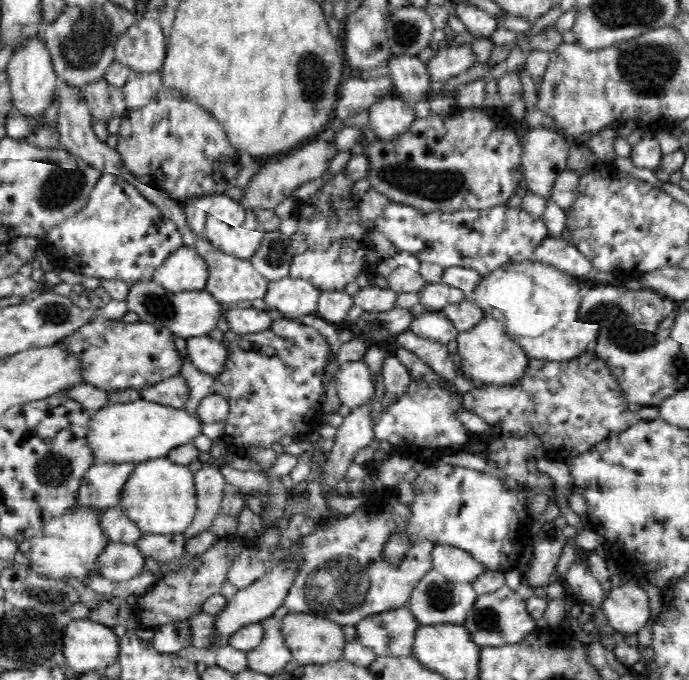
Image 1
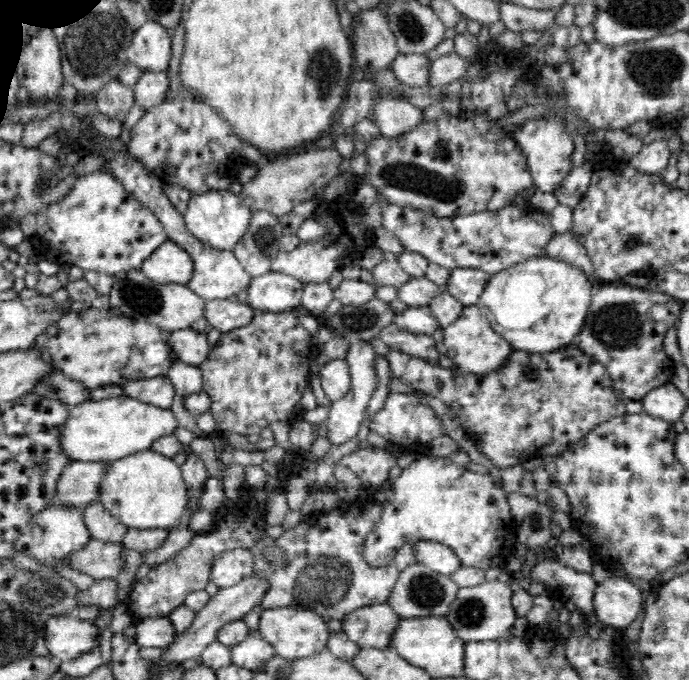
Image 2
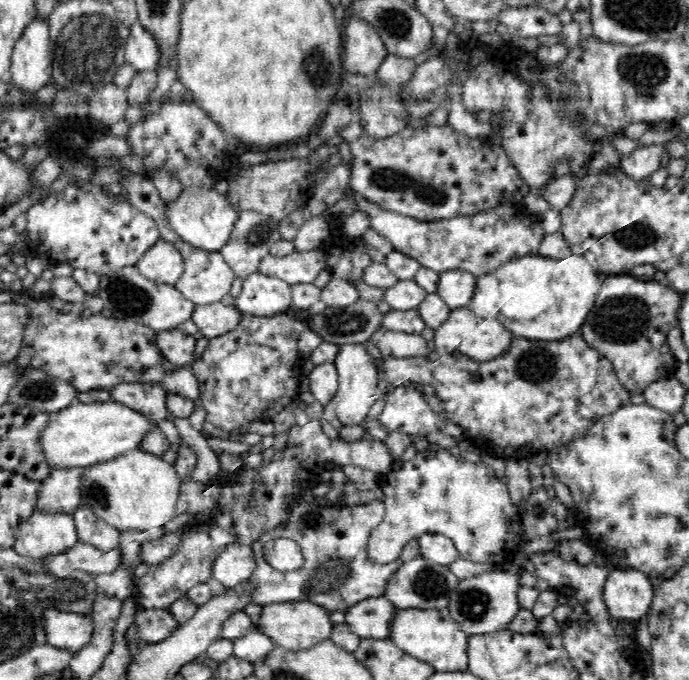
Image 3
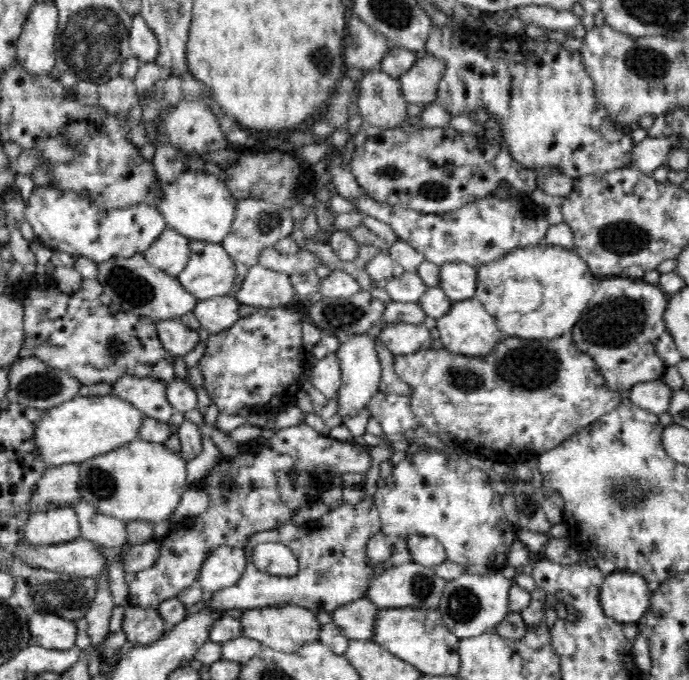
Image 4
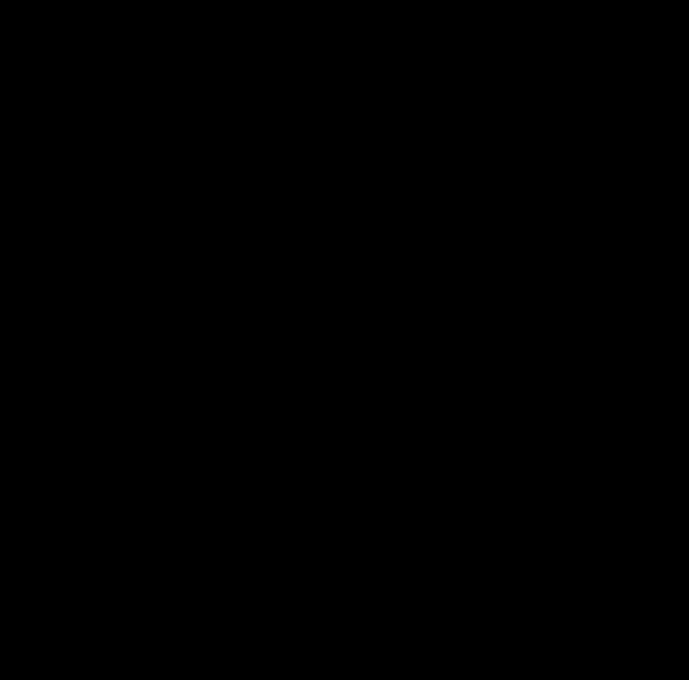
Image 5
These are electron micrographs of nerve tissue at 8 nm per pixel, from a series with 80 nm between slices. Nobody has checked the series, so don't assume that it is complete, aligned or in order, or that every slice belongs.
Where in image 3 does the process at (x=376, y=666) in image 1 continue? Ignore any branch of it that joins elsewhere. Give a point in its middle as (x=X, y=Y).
(x=398, y=677)

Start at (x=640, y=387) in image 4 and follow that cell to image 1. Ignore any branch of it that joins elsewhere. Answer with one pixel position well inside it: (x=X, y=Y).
(x=684, y=409)

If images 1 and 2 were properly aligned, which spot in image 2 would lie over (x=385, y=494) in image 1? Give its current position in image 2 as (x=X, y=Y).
(x=373, y=491)

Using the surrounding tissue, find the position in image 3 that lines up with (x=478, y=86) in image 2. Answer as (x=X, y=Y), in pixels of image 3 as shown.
(x=471, y=91)

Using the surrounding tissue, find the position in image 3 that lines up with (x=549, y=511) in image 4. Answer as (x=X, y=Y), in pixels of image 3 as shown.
(x=556, y=506)

